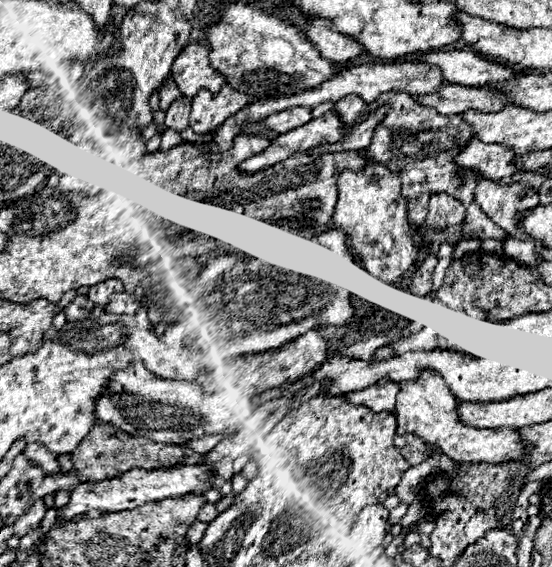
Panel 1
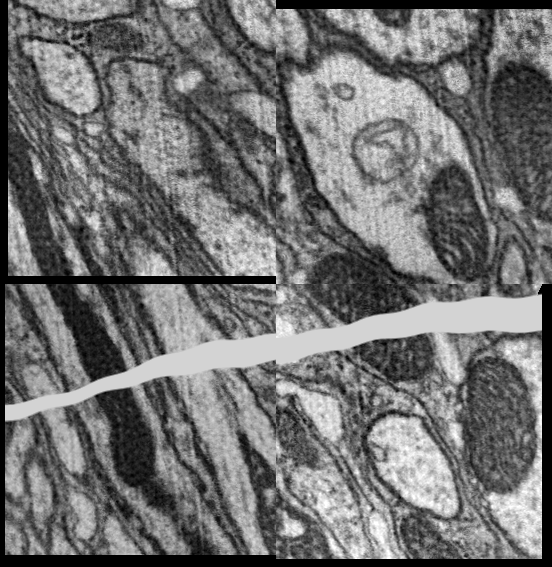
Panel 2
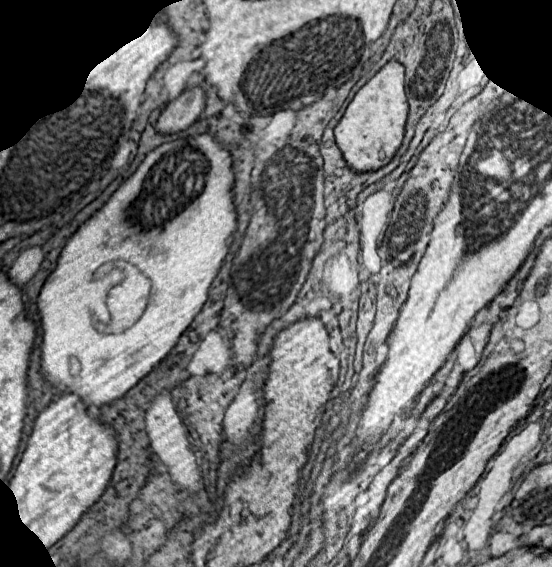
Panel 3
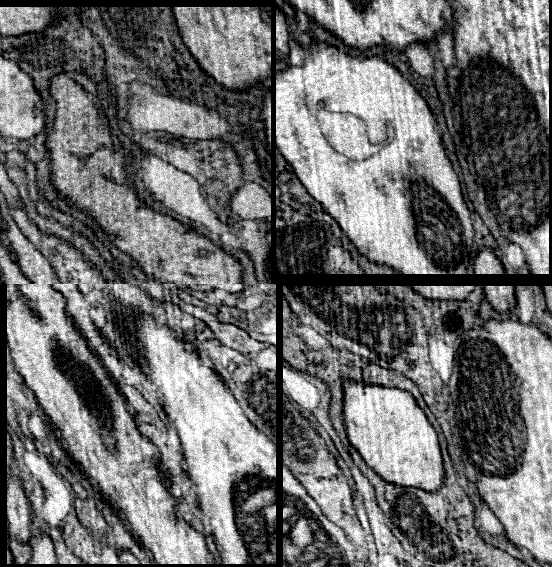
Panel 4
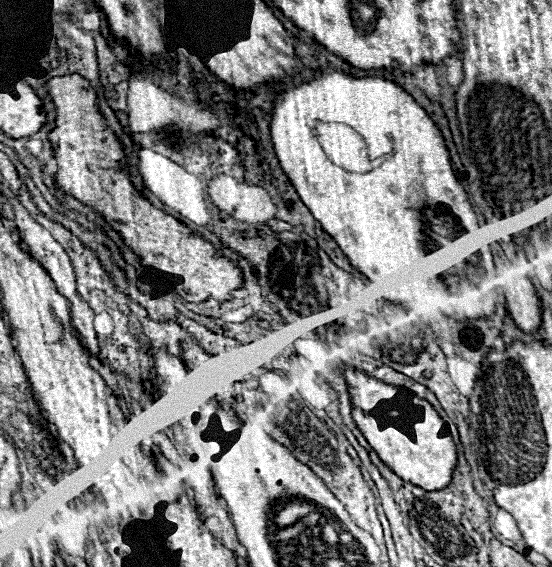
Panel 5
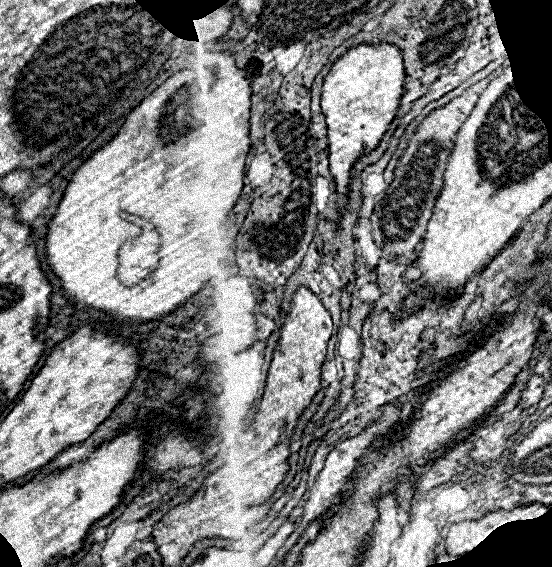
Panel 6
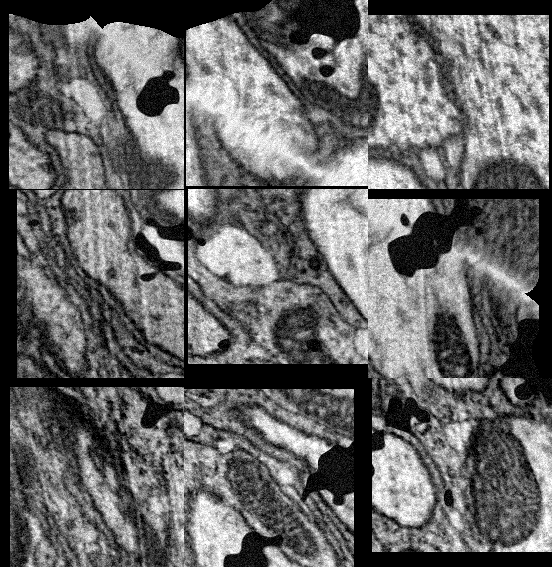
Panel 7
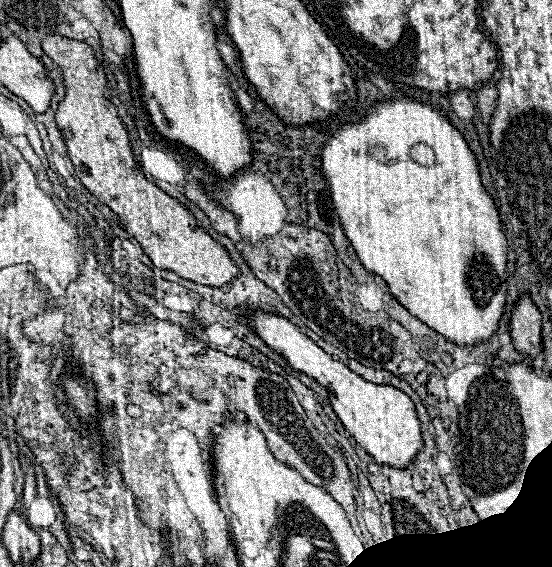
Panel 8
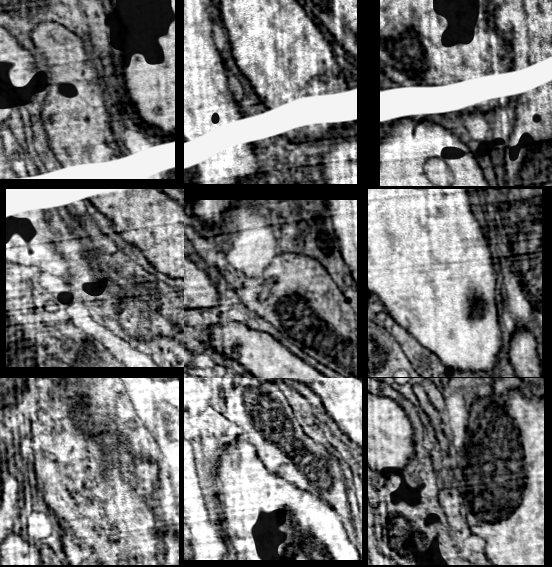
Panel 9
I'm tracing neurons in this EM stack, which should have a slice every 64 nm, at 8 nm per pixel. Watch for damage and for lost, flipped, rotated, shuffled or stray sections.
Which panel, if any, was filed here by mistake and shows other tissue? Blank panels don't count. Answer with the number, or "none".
1

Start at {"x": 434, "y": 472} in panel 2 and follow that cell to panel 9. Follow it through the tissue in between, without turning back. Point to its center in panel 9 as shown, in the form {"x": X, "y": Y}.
{"x": 378, "y": 427}

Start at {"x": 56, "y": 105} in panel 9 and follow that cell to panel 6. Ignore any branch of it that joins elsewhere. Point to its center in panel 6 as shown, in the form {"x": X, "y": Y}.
{"x": 252, "y": 463}

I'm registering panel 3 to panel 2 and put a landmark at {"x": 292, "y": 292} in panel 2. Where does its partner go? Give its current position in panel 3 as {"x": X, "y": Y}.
{"x": 302, "y": 287}

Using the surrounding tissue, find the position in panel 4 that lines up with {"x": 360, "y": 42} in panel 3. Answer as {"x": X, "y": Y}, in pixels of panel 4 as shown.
{"x": 485, "y": 462}

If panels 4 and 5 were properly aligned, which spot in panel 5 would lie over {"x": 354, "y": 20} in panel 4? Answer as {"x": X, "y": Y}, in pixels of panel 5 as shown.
{"x": 356, "y": 35}

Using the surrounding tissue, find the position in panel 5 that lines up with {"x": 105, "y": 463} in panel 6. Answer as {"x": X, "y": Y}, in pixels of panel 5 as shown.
{"x": 154, "y": 47}

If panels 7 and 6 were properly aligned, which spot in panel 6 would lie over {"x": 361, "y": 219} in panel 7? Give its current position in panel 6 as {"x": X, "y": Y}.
{"x": 162, "y": 251}

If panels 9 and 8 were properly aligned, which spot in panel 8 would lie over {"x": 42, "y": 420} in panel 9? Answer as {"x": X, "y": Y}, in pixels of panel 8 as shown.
{"x": 35, "y": 411}

